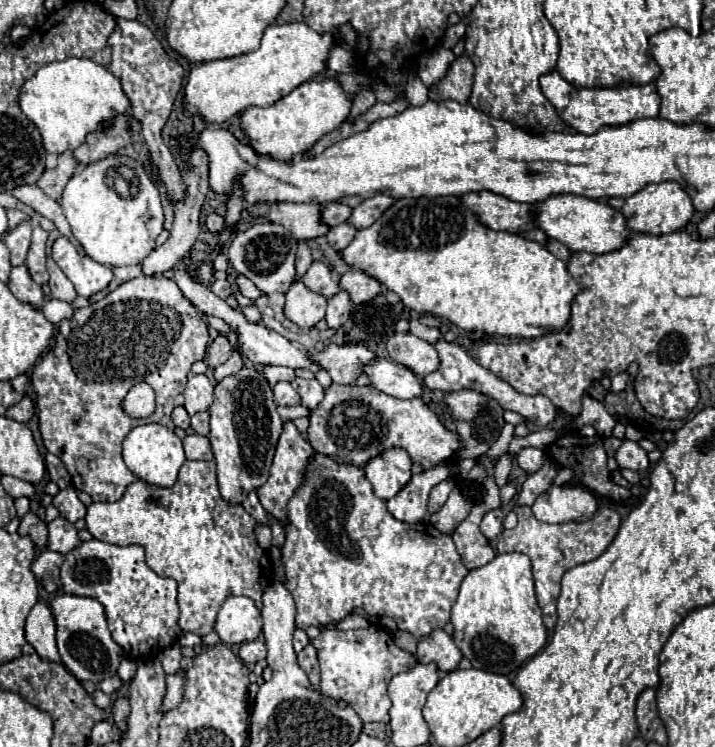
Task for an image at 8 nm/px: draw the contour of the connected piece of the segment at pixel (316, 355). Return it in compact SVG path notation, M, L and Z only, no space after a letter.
M330 344L320 352L308 352L308 358L324 368L336 384L354 384L376 354L364 344Z

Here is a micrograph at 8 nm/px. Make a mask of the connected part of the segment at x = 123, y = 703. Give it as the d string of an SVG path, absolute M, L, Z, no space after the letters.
M126 698L116 700L114 706L112 706L112 712L114 712L114 722L118 724L118 728L124 730L124 728L126 728L126 722L124 722L124 720L126 720L126 716L128 716L128 712L130 712L128 700L126 700Z

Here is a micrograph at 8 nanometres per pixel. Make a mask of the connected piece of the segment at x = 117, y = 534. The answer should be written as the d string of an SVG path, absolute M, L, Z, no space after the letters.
M186 460L180 468L180 476L174 486L162 488L144 480L132 482L118 502L94 502L86 514L88 532L116 546L138 544L146 550L148 566L166 578L178 582L178 604L180 604L180 628L198 636L212 632L212 622L228 596L248 596L258 608L262 608L262 594L272 584L272 566L266 550L256 542L256 520L240 506L226 502L218 492L216 464L214 462L192 462Z

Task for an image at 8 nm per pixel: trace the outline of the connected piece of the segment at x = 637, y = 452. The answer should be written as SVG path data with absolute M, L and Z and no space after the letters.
M624 440L622 446L616 450L616 462L620 468L630 468L630 470L646 470L648 468L648 458L646 452L638 446L638 442Z

